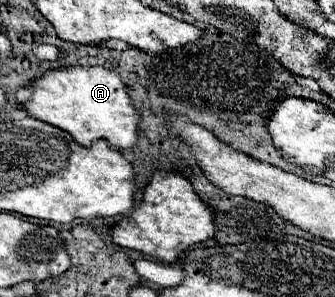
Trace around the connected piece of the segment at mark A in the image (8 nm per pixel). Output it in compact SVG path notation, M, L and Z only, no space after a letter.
M58 67L32 79L30 89L32 95L28 101L22 103L22 109L38 121L50 123L52 127L60 127L62 131L72 135L72 139L82 147L90 147L92 141L96 139L106 139L112 147L124 149L124 147L132 147L138 139L138 113L130 103L128 87L114 71L108 71L104 67Z

